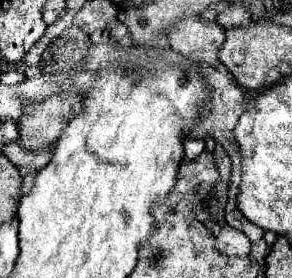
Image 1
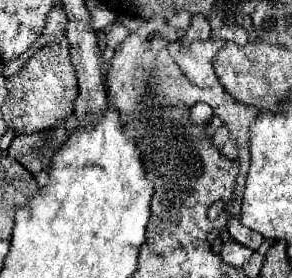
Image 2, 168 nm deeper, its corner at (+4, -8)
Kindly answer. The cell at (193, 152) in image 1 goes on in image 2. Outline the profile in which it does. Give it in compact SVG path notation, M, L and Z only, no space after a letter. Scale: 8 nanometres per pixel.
M197 102L197 104L191 108L191 120L193 120L195 124L207 124L207 122L211 120L211 116L213 116L213 110L211 110L211 106L205 104L205 102Z

